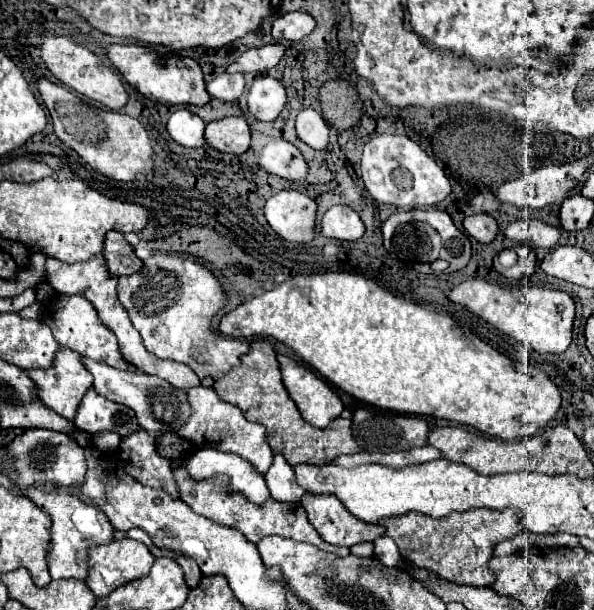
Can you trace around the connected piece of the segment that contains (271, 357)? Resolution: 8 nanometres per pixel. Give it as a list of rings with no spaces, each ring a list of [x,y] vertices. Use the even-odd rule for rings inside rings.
[[[254,341],[250,343],[250,351],[242,357],[242,363],[240,367],[234,367],[228,375],[224,375],[222,379],[216,379],[214,381],[214,391],[216,395],[226,401],[226,403],[232,403],[236,407],[242,409],[242,413],[246,415],[248,421],[254,421],[254,423],[260,423],[266,427],[266,439],[268,439],[268,445],[272,449],[274,455],[284,455],[288,465],[296,467],[300,463],[312,463],[312,465],[328,465],[332,463],[336,457],[340,455],[352,455],[352,453],[358,453],[358,451],[364,451],[360,449],[360,445],[354,441],[352,437],[352,421],[350,419],[334,419],[332,425],[328,429],[318,429],[318,427],[312,427],[308,421],[304,421],[296,409],[296,405],[292,403],[290,395],[286,393],[282,381],[280,381],[280,369],[278,369],[278,361],[276,361],[276,353],[272,349],[272,345],[268,341]]]

